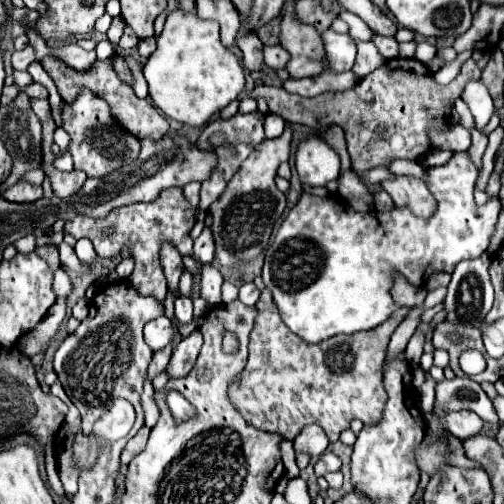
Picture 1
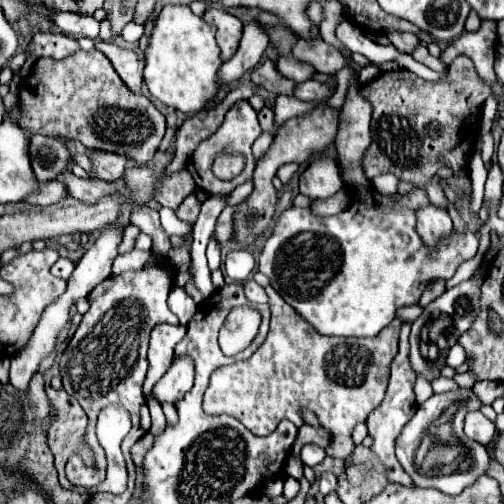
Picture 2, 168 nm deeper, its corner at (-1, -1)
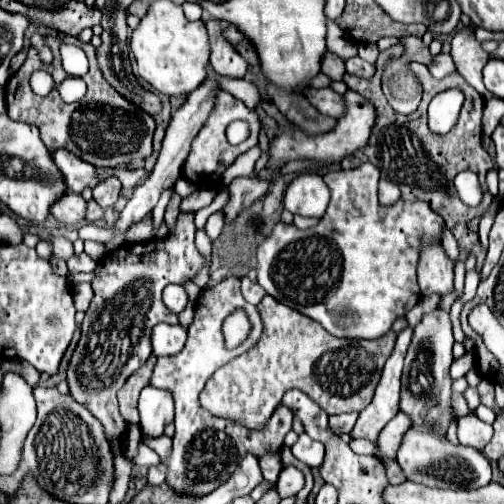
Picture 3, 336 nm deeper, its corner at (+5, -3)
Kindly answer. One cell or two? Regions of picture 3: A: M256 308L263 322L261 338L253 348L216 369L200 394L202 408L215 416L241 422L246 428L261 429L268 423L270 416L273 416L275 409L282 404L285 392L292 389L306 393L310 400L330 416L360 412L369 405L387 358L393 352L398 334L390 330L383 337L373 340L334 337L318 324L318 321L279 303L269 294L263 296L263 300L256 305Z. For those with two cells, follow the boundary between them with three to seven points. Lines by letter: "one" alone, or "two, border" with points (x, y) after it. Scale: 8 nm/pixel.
A: one

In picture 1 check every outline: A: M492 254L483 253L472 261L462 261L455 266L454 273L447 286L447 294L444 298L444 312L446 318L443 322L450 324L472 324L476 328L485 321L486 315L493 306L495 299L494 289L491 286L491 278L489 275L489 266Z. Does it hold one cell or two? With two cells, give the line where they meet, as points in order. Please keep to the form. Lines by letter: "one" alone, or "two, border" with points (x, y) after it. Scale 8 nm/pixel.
A: one

